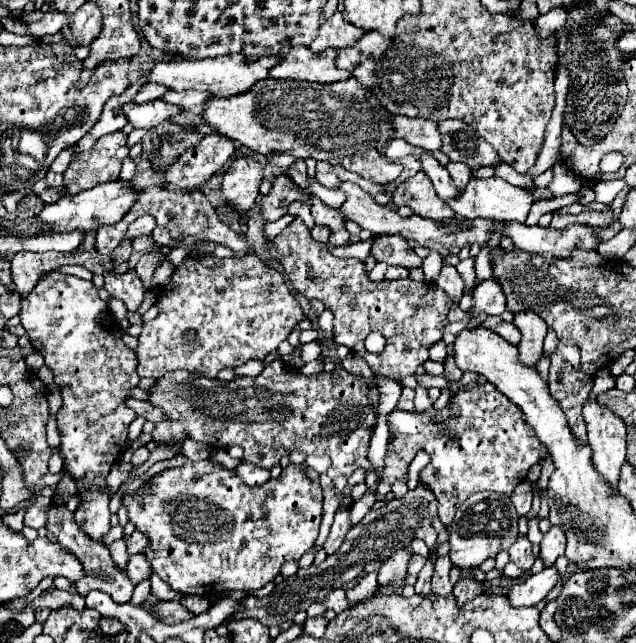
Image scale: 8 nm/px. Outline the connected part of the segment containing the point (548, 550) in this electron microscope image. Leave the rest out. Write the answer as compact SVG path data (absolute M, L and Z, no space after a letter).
M552 525L548 529L548 533L544 533L544 539L540 543L540 557L544 559L546 567L552 567L554 561L564 555L564 547L566 547L566 537L564 531L556 525Z

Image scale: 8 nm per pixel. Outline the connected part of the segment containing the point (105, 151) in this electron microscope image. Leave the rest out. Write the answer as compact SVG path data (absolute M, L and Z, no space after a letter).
M116 131L100 137L90 151L78 153L64 171L64 185L68 193L76 195L100 183L116 181L126 155L128 147L124 133Z

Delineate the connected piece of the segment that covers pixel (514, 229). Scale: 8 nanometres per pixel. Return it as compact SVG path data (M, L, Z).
M510 223L504 229L504 235L512 237L518 249L540 253L544 257L570 257L572 249L596 249L596 237L584 225L568 225L566 229L546 229L546 227L528 227L522 223Z

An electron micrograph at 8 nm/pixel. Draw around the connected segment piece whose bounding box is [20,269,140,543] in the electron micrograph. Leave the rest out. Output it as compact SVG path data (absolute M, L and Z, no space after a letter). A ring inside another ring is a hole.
M60 269L42 275L34 291L22 299L20 325L26 329L32 347L42 353L46 367L54 373L54 383L62 389L62 409L58 411L60 451L66 471L78 479L80 507L74 513L80 531L102 543L110 531L110 511L106 495L106 475L110 465L126 447L128 427L136 413L124 405L130 389L138 385L136 355L120 339L122 331L98 297L94 283L64 275Z

